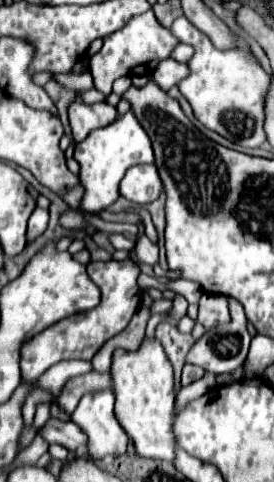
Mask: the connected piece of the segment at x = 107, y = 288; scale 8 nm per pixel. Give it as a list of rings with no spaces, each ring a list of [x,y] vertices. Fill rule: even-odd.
[[[125,259],[125,261],[95,261],[87,265],[87,273],[91,277],[91,281],[101,289],[101,303],[91,309],[81,313],[75,313],[71,317],[67,317],[65,321],[57,321],[55,325],[51,325],[49,329],[37,333],[35,337],[31,337],[29,341],[23,343],[21,347],[21,381],[31,385],[29,395],[23,403],[23,419],[25,425],[31,425],[35,409],[39,403],[43,401],[53,401],[51,391],[41,389],[37,385],[39,377],[55,363],[63,361],[63,359],[85,359],[91,361],[93,355],[103,347],[105,341],[109,341],[111,337],[115,337],[117,333],[121,333],[131,317],[137,313],[139,305],[141,305],[141,287],[137,285],[137,275],[139,275],[139,267],[135,261]]]

